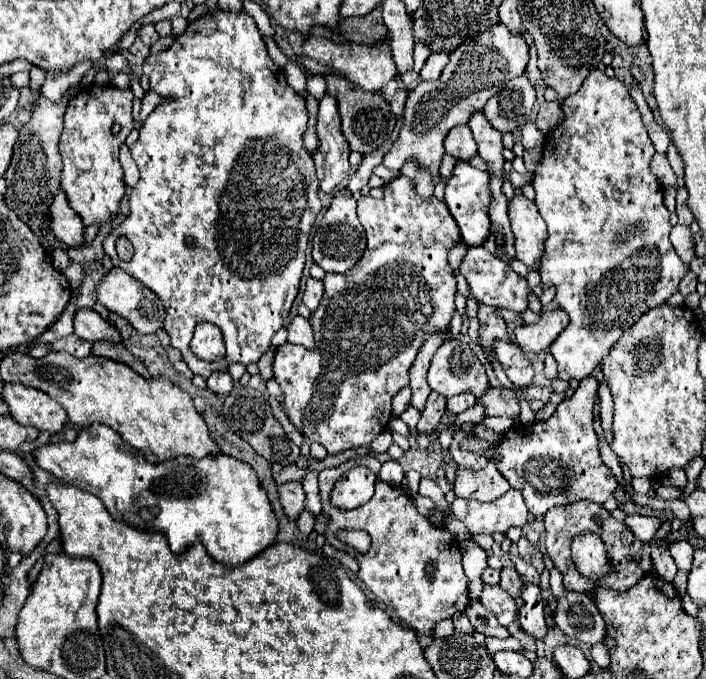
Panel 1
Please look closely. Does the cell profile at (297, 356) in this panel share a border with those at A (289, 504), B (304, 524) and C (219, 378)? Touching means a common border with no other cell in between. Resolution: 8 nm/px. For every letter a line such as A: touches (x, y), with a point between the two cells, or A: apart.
A: apart
B: apart
C: apart

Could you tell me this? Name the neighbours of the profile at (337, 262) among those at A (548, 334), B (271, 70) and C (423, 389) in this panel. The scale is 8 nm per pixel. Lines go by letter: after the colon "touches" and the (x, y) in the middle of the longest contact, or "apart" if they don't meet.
A: apart
B: touches (318, 219)
C: apart

